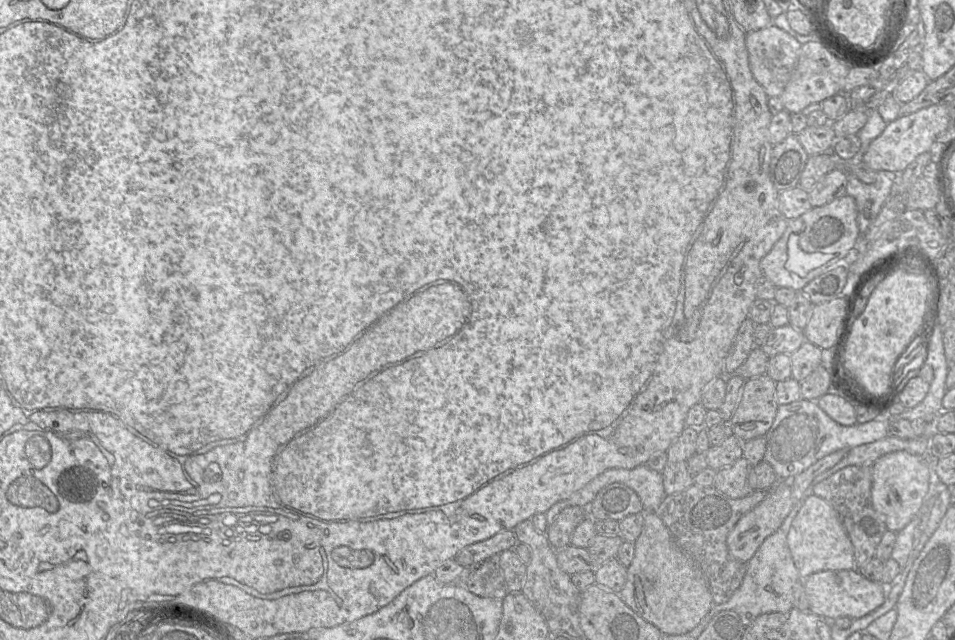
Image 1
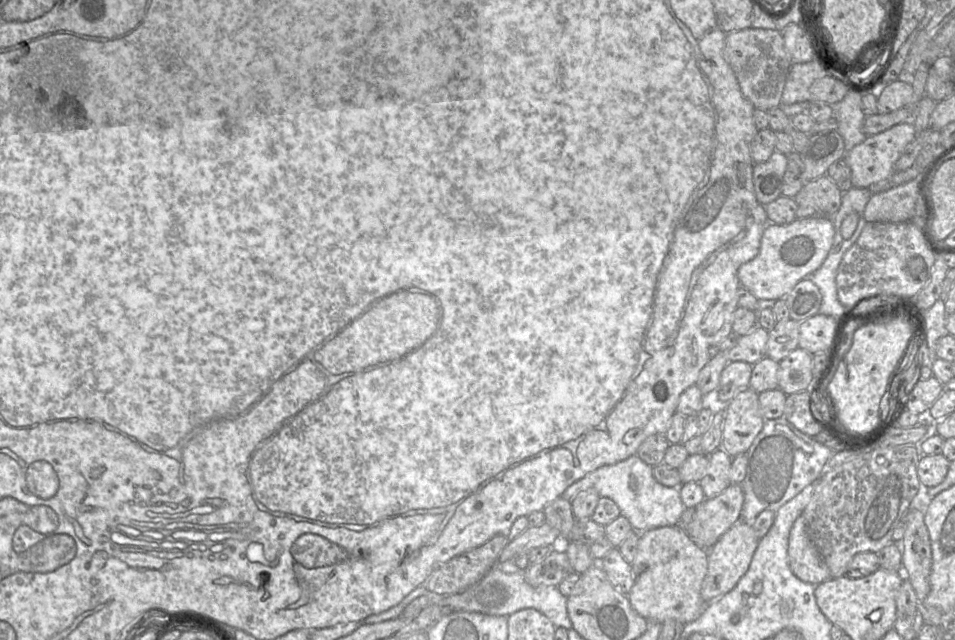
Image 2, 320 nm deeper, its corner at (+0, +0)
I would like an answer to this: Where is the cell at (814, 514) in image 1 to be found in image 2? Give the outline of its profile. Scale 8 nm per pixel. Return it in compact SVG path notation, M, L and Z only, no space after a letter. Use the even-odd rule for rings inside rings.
M800 515L790 531L788 544L789 567L801 581L813 585L831 578L831 573L807 533L805 519Z

